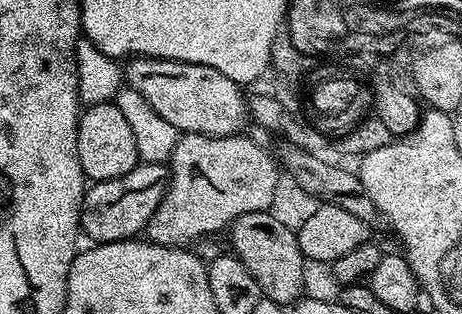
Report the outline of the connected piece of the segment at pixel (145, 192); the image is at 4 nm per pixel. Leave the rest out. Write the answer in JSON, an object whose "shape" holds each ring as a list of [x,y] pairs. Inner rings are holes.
{"shape":[[[138,164],[129,175],[117,179],[94,182],[84,192],[83,211],[79,223],[84,234],[87,233],[95,243],[104,241],[126,241],[135,239],[146,230],[151,216],[157,211],[161,199],[167,190],[169,169],[166,164]]]}

